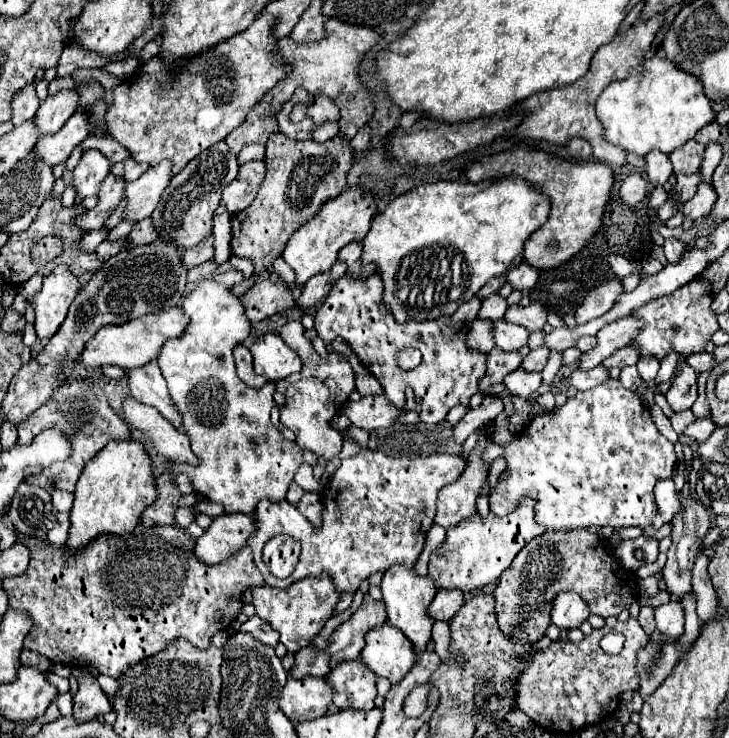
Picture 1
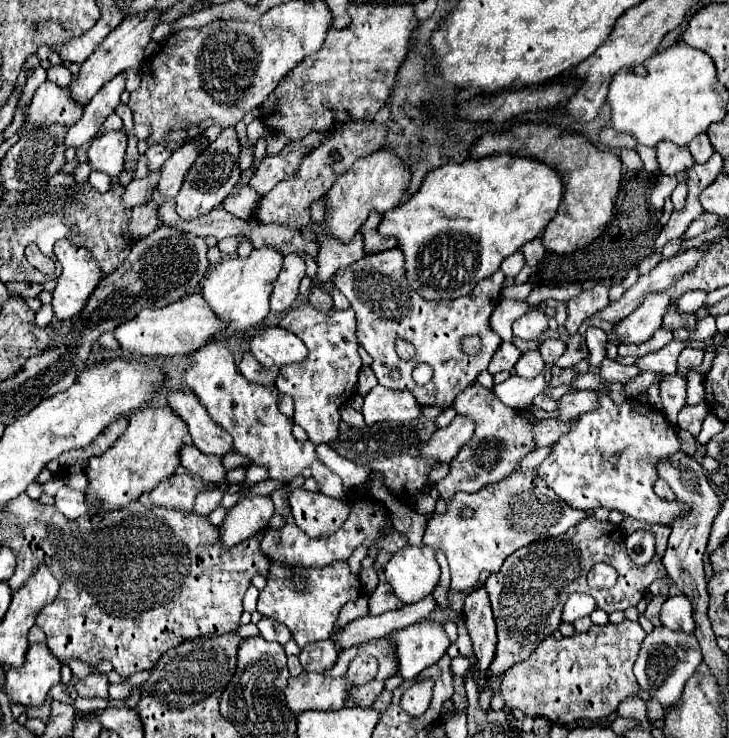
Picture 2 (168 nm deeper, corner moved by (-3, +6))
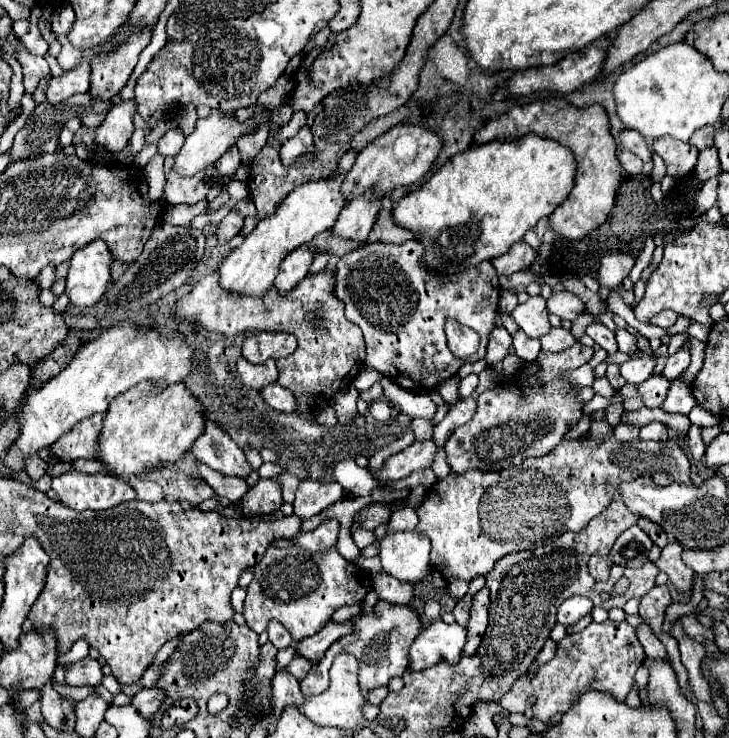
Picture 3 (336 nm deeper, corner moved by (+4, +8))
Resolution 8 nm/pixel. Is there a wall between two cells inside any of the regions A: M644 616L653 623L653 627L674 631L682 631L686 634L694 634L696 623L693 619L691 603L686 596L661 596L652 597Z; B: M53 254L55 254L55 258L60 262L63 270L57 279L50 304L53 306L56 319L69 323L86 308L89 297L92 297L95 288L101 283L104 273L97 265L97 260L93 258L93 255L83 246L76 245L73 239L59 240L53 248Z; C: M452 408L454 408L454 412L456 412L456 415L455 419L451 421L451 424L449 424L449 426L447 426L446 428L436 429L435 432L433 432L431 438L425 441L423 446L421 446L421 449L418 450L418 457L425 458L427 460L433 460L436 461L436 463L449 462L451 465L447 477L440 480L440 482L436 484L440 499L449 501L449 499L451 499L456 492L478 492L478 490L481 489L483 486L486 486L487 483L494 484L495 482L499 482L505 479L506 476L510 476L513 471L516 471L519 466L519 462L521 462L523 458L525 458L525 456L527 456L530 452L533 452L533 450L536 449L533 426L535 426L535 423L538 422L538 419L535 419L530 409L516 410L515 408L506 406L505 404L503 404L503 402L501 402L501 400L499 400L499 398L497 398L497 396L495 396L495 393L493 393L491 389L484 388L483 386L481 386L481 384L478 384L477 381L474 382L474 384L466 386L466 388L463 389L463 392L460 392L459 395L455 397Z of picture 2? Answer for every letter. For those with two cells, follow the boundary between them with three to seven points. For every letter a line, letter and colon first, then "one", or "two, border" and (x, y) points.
A: two, border (667, 597), (662, 603), (659, 612), (662, 627)
B: one
C: two, border (456, 415), (464, 415), (469, 418), (473, 422), (473, 432), (459, 448), (451, 462)

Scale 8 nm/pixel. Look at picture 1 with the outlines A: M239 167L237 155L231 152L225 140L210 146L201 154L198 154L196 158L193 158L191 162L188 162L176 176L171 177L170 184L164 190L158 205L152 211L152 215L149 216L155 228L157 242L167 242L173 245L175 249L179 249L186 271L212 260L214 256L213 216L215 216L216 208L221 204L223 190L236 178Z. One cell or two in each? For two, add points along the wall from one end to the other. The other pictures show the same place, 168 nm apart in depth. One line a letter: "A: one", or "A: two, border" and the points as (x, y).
A: two, border (212, 235), (201, 244), (180, 252)

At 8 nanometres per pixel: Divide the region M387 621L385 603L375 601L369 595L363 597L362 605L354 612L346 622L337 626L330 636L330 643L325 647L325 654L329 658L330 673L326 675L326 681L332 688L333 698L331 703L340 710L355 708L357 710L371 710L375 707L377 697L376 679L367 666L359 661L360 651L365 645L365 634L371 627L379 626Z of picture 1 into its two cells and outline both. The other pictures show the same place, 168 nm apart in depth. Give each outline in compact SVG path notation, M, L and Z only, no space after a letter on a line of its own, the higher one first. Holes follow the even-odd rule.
M369 595L363 597L362 605L346 622L337 626L330 636L330 643L325 647L329 666L337 663L359 659L360 651L365 645L365 634L371 627L387 621L385 603L375 601Z
M359 659L337 663L325 678L333 692L331 703L340 710L375 707L377 677Z

